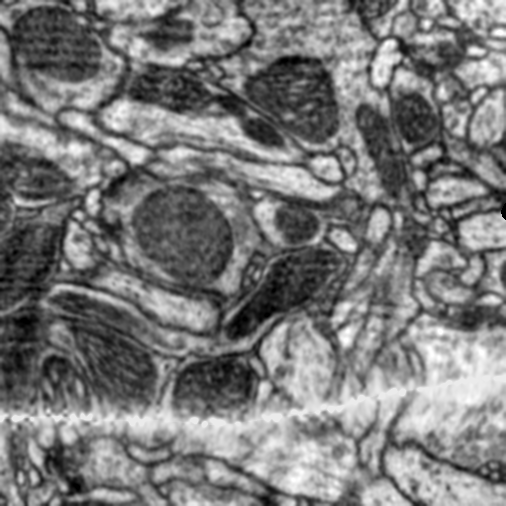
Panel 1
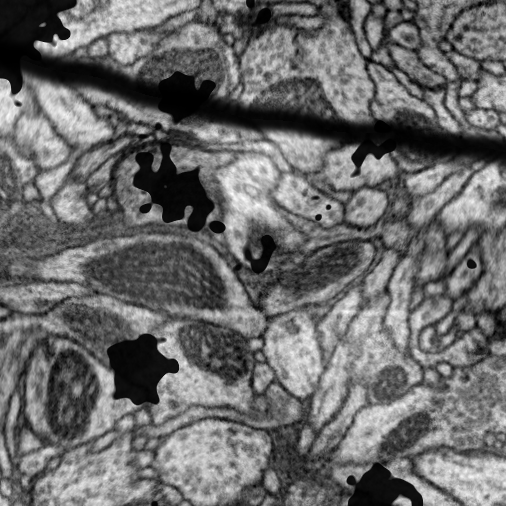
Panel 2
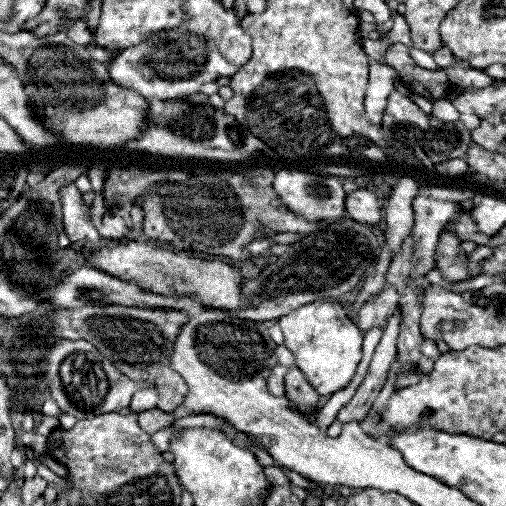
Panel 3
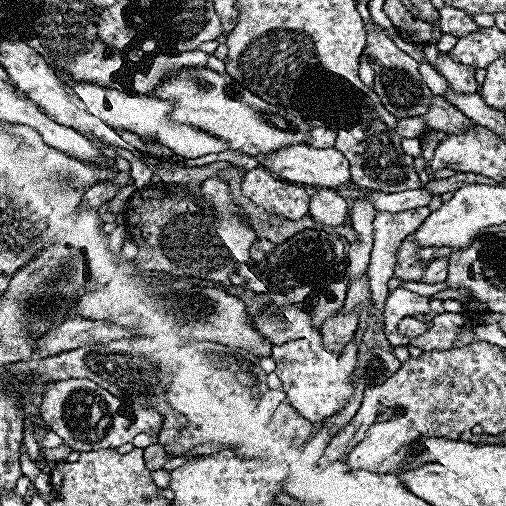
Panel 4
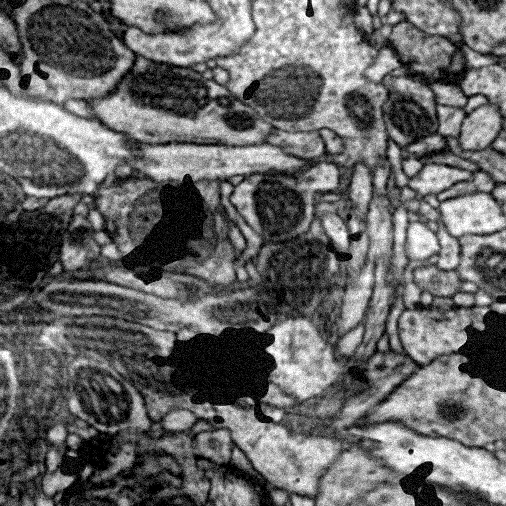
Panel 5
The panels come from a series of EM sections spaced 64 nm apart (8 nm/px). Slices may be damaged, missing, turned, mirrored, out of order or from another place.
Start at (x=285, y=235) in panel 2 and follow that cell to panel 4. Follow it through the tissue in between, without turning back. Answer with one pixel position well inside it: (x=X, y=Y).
(x=234, y=240)

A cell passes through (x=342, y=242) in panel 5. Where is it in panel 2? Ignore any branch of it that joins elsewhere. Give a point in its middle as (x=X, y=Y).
(x=366, y=207)

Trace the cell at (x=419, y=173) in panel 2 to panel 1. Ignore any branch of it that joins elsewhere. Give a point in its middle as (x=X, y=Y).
(x=440, y=226)

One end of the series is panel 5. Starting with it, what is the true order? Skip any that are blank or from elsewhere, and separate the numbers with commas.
5, 1, 3, 4, 2

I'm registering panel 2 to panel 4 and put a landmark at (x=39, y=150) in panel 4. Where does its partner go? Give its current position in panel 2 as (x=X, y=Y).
(x=34, y=119)

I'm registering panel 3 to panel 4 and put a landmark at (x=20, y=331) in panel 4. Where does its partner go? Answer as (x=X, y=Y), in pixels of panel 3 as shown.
(x=15, y=282)

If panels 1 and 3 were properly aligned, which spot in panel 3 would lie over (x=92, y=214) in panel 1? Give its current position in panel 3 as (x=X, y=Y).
(x=95, y=189)

